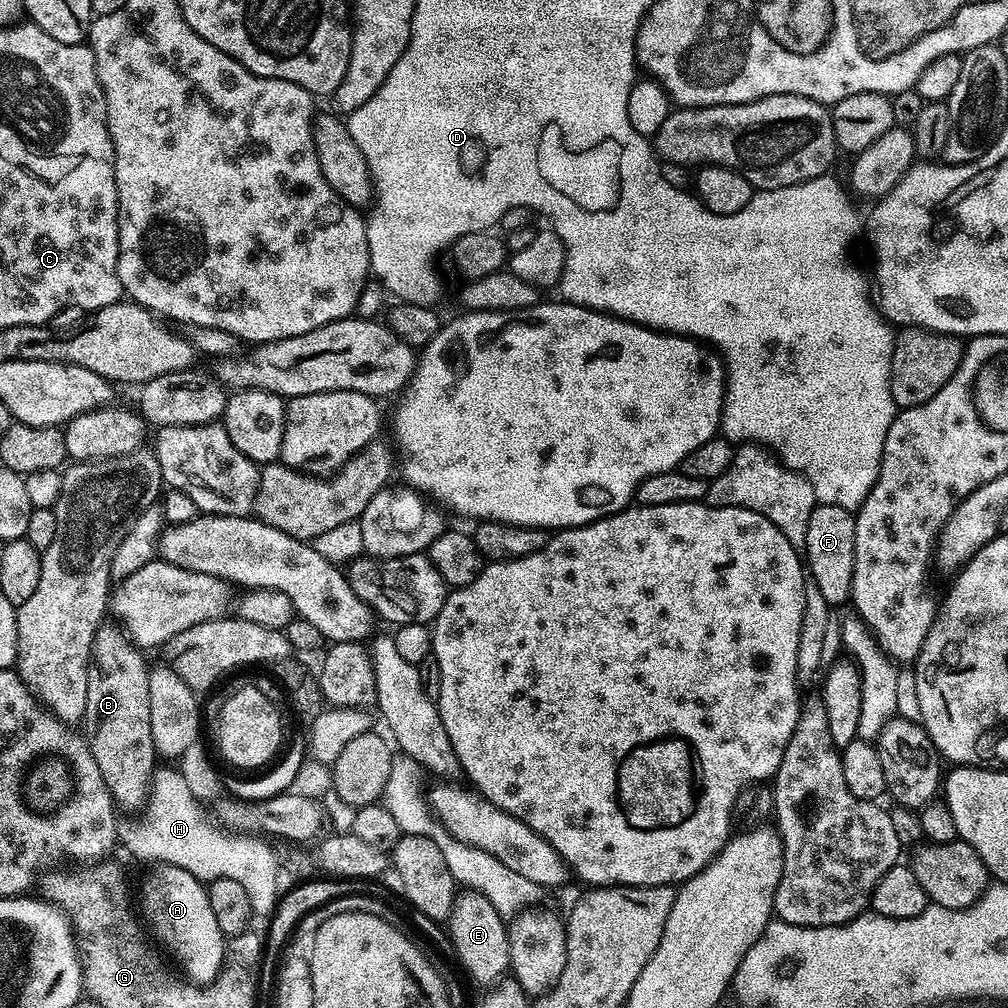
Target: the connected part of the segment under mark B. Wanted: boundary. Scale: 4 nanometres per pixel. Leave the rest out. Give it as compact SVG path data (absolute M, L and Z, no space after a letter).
M104 622L100 625L100 629L94 634L94 642L92 643L92 658L88 662L88 681L86 682L86 710L84 711L84 719L82 721L82 735L88 742L88 749L94 758L94 762L98 762L98 770L102 770L102 778L106 782L106 786L110 790L113 801L117 805L126 808L141 809L148 797L148 790L152 781L152 773L158 764L156 747L154 746L154 734L150 734L150 682L148 681L148 673L150 664L144 661L145 653L141 651L137 645L133 644L128 633L123 627L116 622Z

